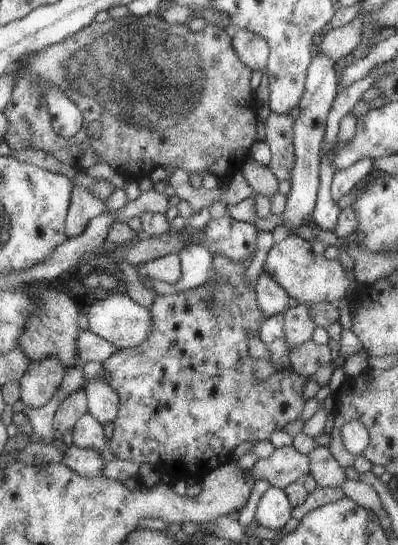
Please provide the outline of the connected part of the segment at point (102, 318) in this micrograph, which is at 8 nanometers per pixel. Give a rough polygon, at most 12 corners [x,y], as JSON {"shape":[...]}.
{"shape":[[110,294],[85,309],[88,329],[131,348],[152,331],[148,308]]}

